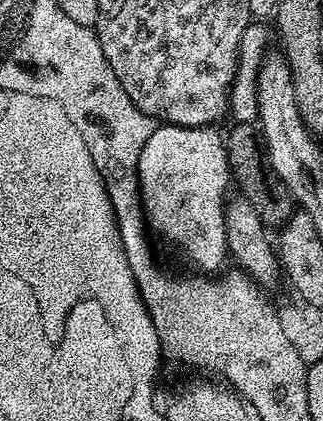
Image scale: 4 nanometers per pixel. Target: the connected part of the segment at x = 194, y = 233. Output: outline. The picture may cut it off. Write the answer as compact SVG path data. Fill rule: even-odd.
M155 125L138 161L138 190L142 194L142 212L146 216L147 227L182 250L183 256L198 269L195 271L206 276L221 271L225 267L222 265L228 262L226 204L231 193L229 190L232 190L232 175L223 135L218 135L216 131L214 126Z

